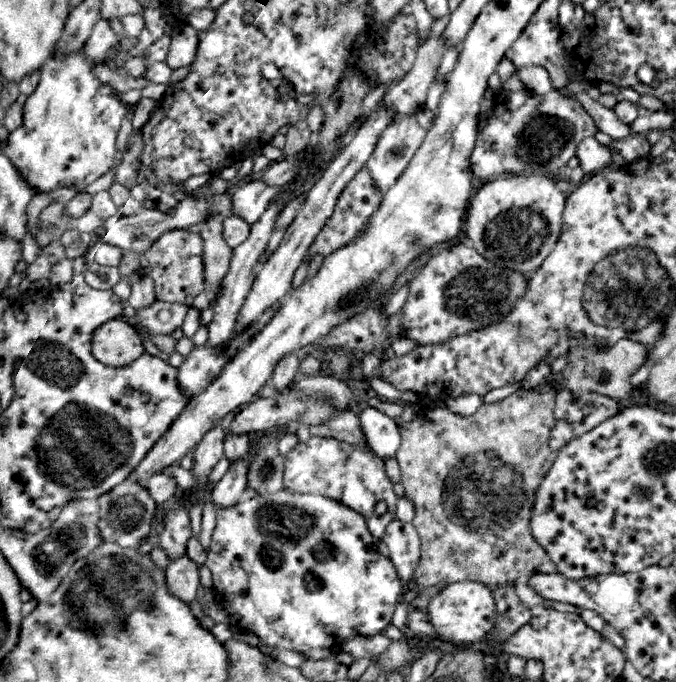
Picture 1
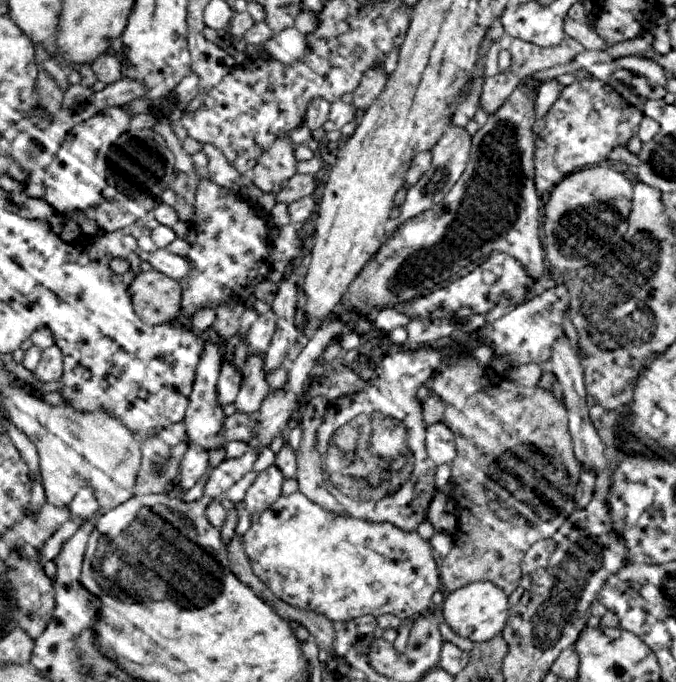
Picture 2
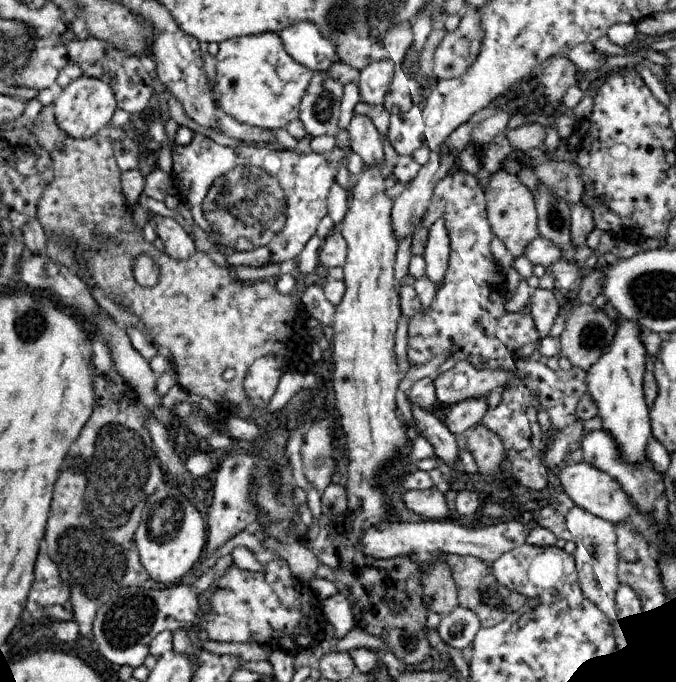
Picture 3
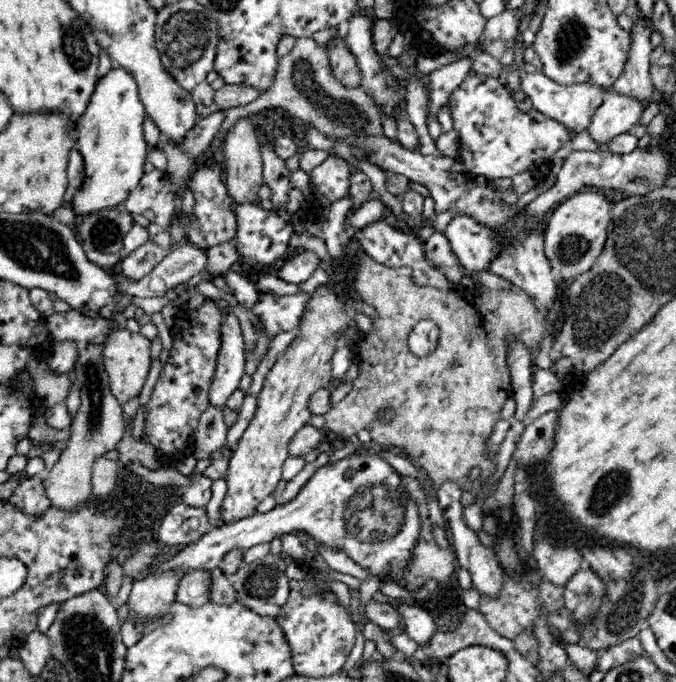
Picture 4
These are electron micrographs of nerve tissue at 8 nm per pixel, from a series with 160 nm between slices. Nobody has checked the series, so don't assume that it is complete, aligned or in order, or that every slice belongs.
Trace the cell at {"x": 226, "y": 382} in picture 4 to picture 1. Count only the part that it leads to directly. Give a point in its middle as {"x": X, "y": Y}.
{"x": 176, "y": 532}

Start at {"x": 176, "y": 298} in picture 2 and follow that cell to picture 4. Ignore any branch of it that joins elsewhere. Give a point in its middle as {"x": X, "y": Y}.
{"x": 129, "y": 356}

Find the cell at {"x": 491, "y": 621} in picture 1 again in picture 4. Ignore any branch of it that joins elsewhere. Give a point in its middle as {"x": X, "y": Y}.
{"x": 477, "y": 672}

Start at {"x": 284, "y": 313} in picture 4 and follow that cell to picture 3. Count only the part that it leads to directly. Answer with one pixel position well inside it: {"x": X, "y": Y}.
{"x": 463, "y": 310}

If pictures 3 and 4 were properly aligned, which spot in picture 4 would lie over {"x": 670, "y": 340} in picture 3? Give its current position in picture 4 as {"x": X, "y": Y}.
{"x": 35, "y": 200}

